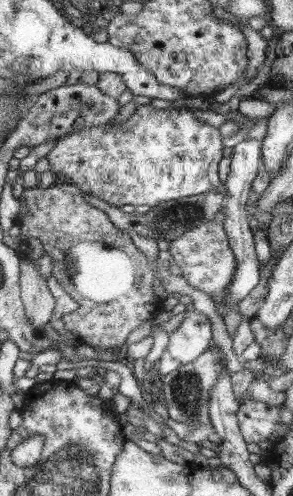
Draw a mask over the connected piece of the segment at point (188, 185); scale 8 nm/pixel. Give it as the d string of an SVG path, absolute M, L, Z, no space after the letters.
M150 104L137 107L133 115L121 125L105 125L82 128L57 140L46 155L56 184L75 185L84 193L91 193L101 200L121 207L132 204L139 210L157 206L160 202L177 200L184 196L218 192L226 198L224 182L219 180L219 162L223 158L223 138L215 128L193 117L191 109L161 109Z

